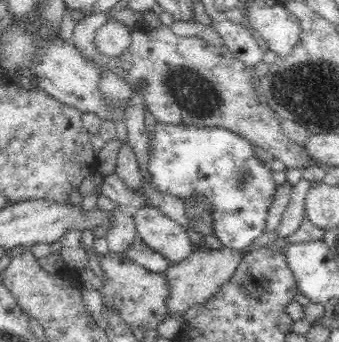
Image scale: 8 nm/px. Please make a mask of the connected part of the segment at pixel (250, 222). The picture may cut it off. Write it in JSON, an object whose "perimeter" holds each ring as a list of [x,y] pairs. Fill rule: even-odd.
{"perimeter":[[[160,124],[154,126],[154,139],[149,155],[148,173],[151,184],[158,191],[171,193],[184,200],[194,193],[208,198],[214,208],[214,235],[227,249],[242,252],[256,237],[261,237],[266,226],[270,203],[274,200],[277,185],[270,178],[270,168],[258,158],[254,158],[255,145],[236,133],[218,127],[200,127],[182,124]]]}

